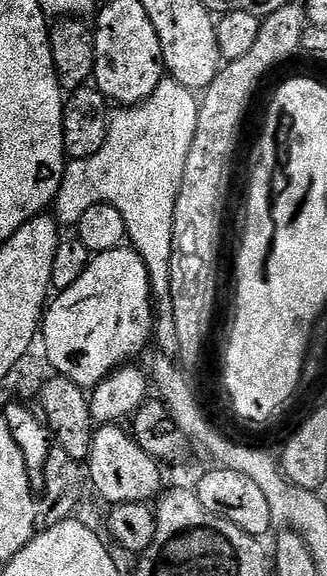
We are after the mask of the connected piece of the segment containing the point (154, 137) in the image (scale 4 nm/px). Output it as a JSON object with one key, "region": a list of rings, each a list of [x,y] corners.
{"region":[[[155,101],[132,112],[115,112],[111,118],[108,142],[99,153],[87,155],[70,168],[60,197],[47,213],[44,224],[59,234],[65,228],[77,230],[82,220],[99,206],[101,199],[111,199],[138,230],[138,239],[146,255],[162,269],[169,268],[176,255],[176,203],[184,179],[199,123],[199,102],[162,103]]]}

